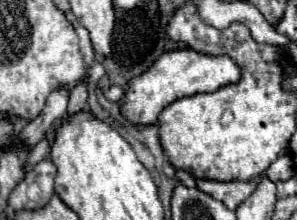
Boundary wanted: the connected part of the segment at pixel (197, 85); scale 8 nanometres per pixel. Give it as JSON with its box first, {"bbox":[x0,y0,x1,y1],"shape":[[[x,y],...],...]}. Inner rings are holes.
{"bbox":[122,49,240,125],"shape":[[[194,49],[166,51],[158,61],[140,77],[132,79],[126,97],[122,99],[122,111],[134,125],[152,125],[158,121],[158,113],[176,99],[190,97],[196,93],[212,93],[224,85],[240,81],[240,67],[228,55],[204,55]]]}

